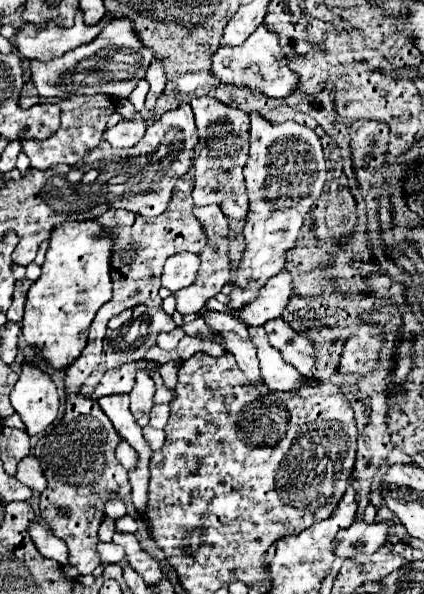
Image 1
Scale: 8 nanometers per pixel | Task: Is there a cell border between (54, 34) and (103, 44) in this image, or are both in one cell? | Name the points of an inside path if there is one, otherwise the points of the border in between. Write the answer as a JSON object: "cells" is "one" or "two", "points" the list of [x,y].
{"cells":"two","points":[[31,60],[49,61],[83,44],[88,44],[99,36],[102,29],[105,29],[109,22],[116,20],[116,18]]}

